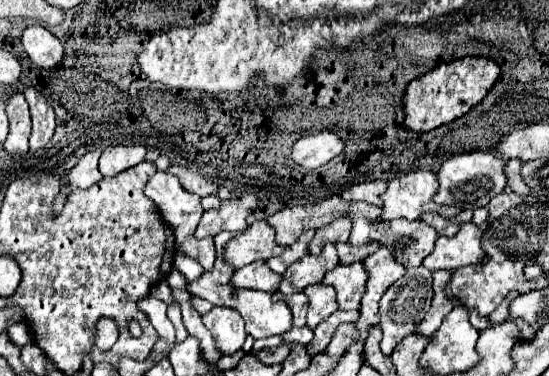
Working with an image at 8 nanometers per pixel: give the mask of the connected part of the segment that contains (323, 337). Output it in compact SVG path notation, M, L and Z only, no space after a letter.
M336 310L332 316L322 320L322 324L318 324L318 328L314 330L312 342L306 344L306 352L310 352L310 356L316 356L318 352L322 352L322 348L326 348L326 344L330 342L330 338L332 338L332 334L334 334L338 324L342 324L342 322L356 322L356 320L358 320L358 312Z

